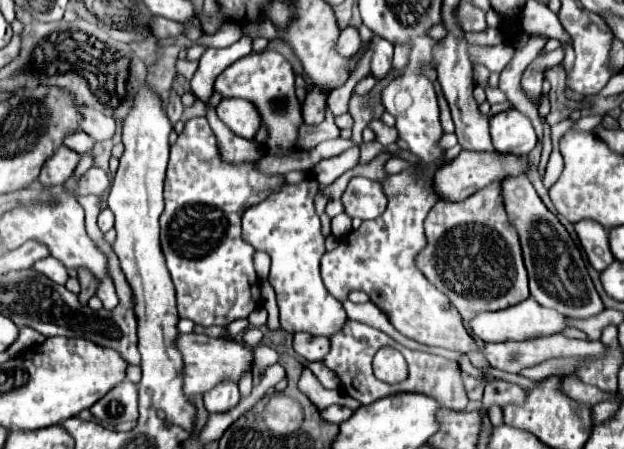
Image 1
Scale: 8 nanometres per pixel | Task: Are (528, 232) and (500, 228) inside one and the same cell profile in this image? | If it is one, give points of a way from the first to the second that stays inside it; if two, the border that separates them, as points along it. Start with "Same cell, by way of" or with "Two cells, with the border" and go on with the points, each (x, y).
Two cells, with the border (500, 183), (503, 204), (509, 222), (516, 228), (519, 237), (523, 262), (528, 272), (528, 285), (530, 288), (530, 297)

